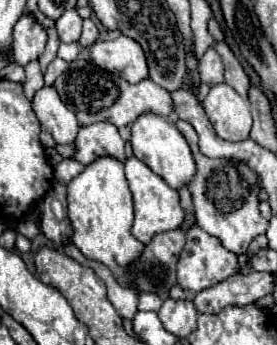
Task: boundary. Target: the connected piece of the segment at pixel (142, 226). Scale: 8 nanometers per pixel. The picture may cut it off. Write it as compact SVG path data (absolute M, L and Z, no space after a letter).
M135 156L127 158L125 176L127 176L129 188L131 188L131 194L133 194L133 204L135 204L135 222L133 222L131 234L139 242L147 244L147 242L151 242L151 238L155 238L155 234L161 234L161 232L167 232L167 230L177 230L183 224L185 212L183 212L181 202L179 202L179 190L167 186L161 176L151 172L149 166L145 166Z

